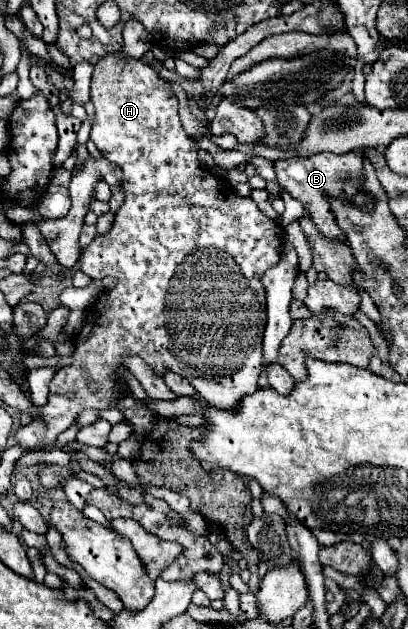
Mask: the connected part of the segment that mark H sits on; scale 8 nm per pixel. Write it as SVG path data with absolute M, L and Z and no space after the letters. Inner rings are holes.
M122 52L106 54L94 66L90 96L96 110L90 140L106 160L122 168L122 190L126 198L114 216L112 230L92 240L82 252L79 264L92 280L110 276L118 278L118 286L106 290L94 308L88 310L68 368L60 368L50 382L48 404L42 406L30 424L16 432L16 442L30 450L42 444L54 444L56 436L70 428L82 410L114 408L122 396L120 386L126 386L126 380L116 372L124 366L126 356L140 356L158 376L176 372L188 378L208 404L234 412L244 396L258 390L262 334L266 326L262 274L272 264L278 264L284 244L284 230L278 222L262 214L252 198L240 198L226 178L218 178L212 170L198 164L198 146L182 128L178 100L170 84L154 68ZM190 252L194 252L192 260L186 258Z

